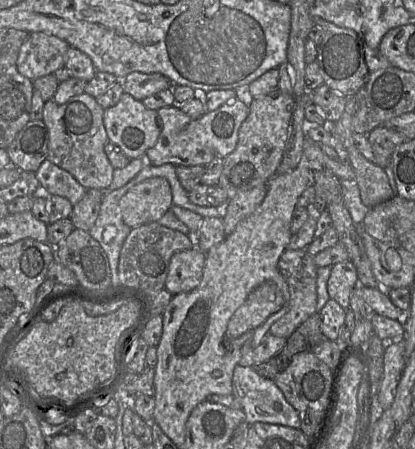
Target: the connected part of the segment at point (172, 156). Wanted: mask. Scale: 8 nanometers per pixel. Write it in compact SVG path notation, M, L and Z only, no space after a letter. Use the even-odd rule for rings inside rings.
M235 99L214 111L205 112L197 119L186 115L179 108L179 104L162 107L157 113L162 122L162 129L155 145L144 155L146 163L153 166L163 164L205 166L215 158L224 159L235 150L239 129L249 114L249 108L242 101Z

